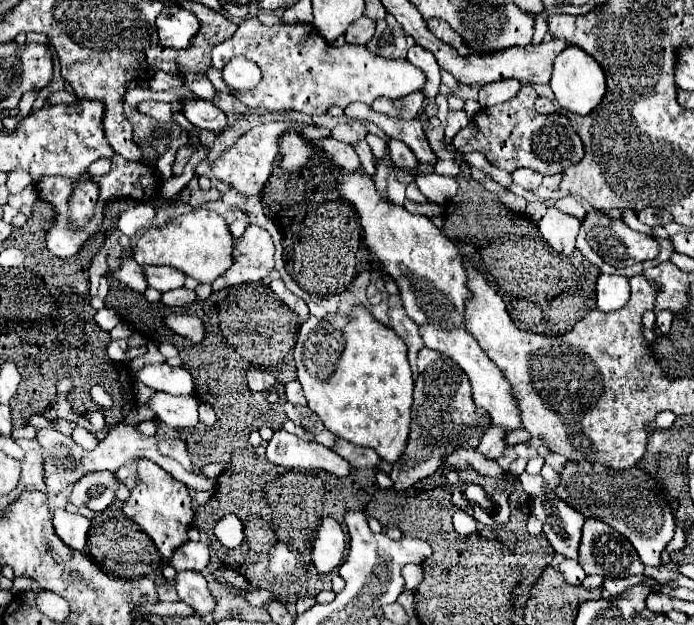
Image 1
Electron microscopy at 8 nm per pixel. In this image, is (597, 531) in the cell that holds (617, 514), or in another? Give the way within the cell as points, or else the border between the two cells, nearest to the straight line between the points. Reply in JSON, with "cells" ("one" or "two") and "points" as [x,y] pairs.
{"cells":"two","points":[[587,519],[595,518],[601,520],[614,528],[618,534],[626,537],[636,549],[640,562],[645,566]]}

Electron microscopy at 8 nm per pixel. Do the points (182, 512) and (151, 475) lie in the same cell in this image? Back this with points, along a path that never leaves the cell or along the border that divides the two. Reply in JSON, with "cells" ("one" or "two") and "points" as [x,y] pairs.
{"cells":"one","points":[[181,512]]}

